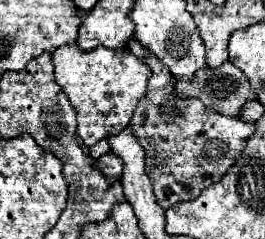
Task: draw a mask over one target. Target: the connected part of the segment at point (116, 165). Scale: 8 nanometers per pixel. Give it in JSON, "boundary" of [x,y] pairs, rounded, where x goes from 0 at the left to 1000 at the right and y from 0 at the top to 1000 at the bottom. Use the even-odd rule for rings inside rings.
{"boundary":[[[404,636],[381,661],[366,661],[351,695],[366,711],[381,711],[396,728],[396,745],[411,745],[411,762],[426,762],[426,745],[457,745],[457,720],[464,720],[464,678],[426,636]]]}

